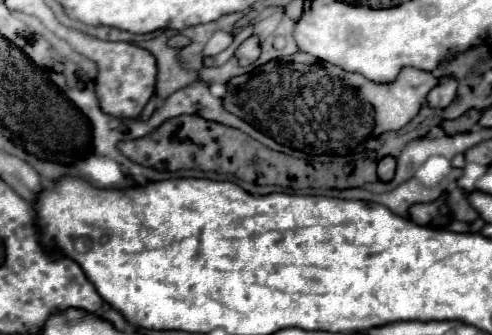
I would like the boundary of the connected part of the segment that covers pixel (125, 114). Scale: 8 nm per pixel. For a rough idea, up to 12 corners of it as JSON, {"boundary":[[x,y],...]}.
{"boundary":[[59,24],[59,36],[99,66],[97,96],[119,118],[141,114],[155,58]]}

